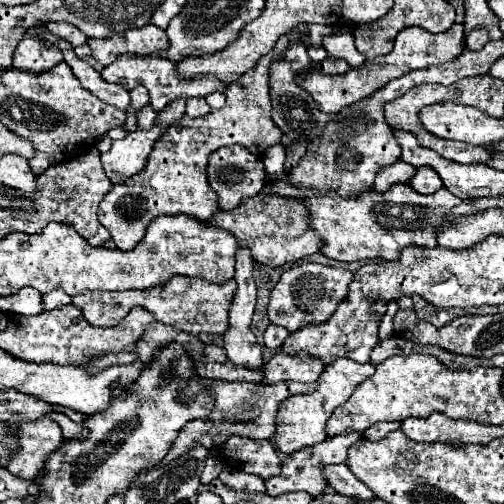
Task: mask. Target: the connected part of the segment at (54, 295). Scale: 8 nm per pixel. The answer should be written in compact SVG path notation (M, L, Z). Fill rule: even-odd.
M51 291L51 293L43 295L43 309L47 309L47 311L59 309L59 307L69 305L69 303L71 303L71 297L65 291Z

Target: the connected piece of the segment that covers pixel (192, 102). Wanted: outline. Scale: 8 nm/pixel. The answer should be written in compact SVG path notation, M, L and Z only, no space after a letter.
M191 97L187 99L187 111L185 111L189 117L201 117L201 115L207 115L211 113L211 107L207 105L207 101L203 97Z

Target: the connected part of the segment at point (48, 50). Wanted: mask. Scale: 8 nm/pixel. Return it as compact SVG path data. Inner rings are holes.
M25 35L25 39L13 53L13 69L21 69L35 75L51 71L61 61L63 53L57 47L43 47L43 41L39 37L31 39L31 35Z

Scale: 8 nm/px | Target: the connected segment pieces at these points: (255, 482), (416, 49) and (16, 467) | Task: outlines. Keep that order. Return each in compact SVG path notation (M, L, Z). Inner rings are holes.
M225 469L219 479L235 489L235 491L265 491L265 483L263 479L259 479L257 475L251 475L251 473L245 473L245 471L229 471Z
M453 25L449 31L441 33L441 35L433 35L427 31L421 31L419 27L407 27L403 29L397 39L395 39L395 47L391 53L383 55L383 57L375 57L375 59L367 59L363 67L359 69L351 69L345 75L323 75L319 69L311 67L307 73L299 73L297 75L297 83L313 97L313 101L317 103L317 107L323 113L339 113L343 107L349 107L369 95L373 95L377 89L381 89L385 83L415 71L415 69L427 69L431 65L441 65L441 63L449 63L451 59L457 59L461 53L465 51L465 33L463 33L463 25Z
M41 417L33 423L9 423L7 427L17 433L19 441L19 451L11 457L7 469L13 475L31 481L43 469L45 457L63 443L61 429L49 417Z

